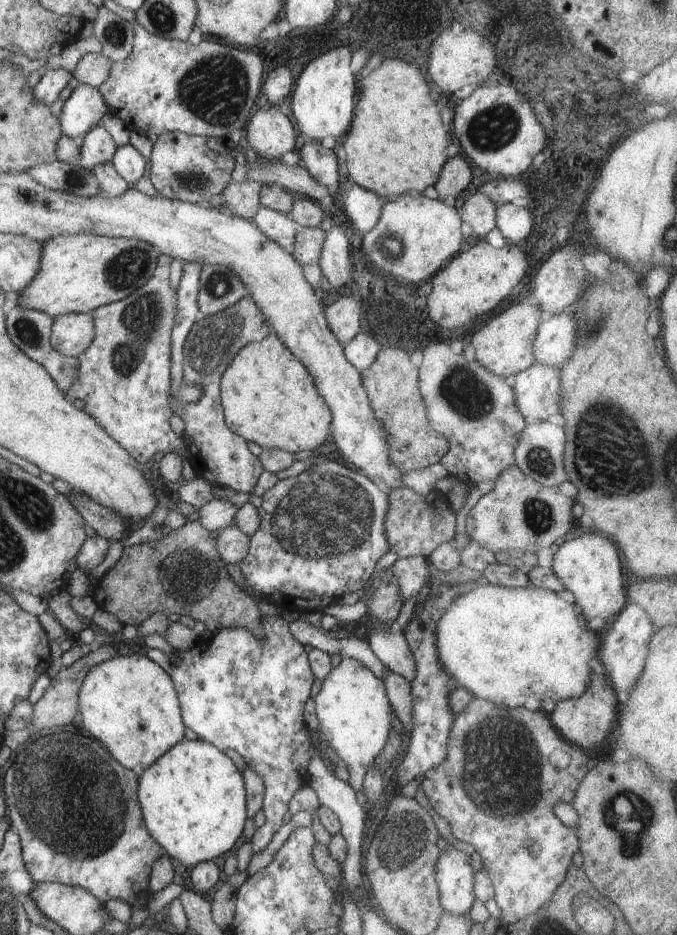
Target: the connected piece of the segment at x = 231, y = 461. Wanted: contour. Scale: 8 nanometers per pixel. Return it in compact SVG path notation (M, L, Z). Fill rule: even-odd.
M246 295L234 306L196 321L186 338L184 384L201 386L202 395L197 402L190 404L182 404L170 395L170 402L174 413L184 421L182 437L193 471L197 477L208 480L211 485L222 485L222 488L232 488L238 493L251 493L265 470L259 458L248 449L247 441L226 426L220 381L235 354L250 343L264 340L272 332L254 300ZM230 350L234 354L224 358Z

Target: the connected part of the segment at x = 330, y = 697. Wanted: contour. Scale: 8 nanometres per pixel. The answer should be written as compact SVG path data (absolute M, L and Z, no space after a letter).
M342 656L340 664L333 666L324 678L314 700L320 735L338 758L344 760L350 774L347 783L356 792L362 791L366 773L375 766L376 756L384 750L394 726L394 708L384 682L356 658Z

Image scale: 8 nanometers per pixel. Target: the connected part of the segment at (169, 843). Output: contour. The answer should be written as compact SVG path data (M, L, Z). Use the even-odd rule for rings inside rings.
M184 739L172 746L164 756L158 758L152 766L140 774L136 792L146 830L164 848L166 855L172 860L182 862L188 868L214 860L222 854L228 854L238 842L248 819L243 774L224 751L200 739Z

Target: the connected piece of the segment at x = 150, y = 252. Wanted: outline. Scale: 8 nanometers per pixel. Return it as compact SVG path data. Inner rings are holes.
M65 234L42 243L40 270L32 282L18 295L18 306L45 312L48 316L70 313L91 313L99 306L122 300L144 286L154 275L160 252L151 244L126 237L92 236L92 234Z

